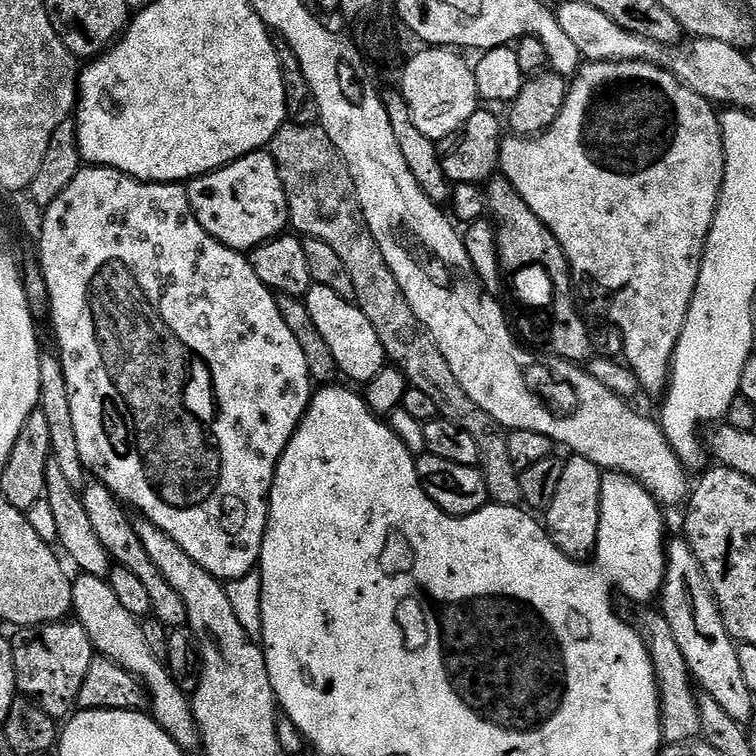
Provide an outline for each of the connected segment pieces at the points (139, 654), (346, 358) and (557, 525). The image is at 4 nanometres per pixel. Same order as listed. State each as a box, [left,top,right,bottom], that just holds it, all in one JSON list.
[[72,573,201,754],[306,283,386,386],[546,454,602,562]]

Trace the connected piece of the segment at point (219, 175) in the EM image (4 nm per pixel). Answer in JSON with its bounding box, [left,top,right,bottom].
[187,151,290,253]

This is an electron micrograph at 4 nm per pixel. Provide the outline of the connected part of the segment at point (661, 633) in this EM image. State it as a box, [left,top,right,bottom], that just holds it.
[634,610,700,745]

